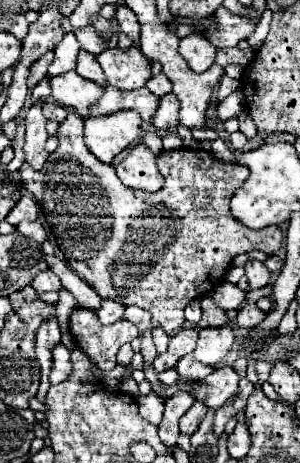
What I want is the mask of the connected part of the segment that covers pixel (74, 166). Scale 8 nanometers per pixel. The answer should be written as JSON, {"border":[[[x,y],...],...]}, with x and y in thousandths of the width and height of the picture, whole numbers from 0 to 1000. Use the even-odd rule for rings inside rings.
{"border":[[[227,246],[197,270],[193,298],[200,311],[180,333],[160,337],[147,363],[113,380],[113,363],[100,354],[73,354],[73,397],[87,406],[127,406],[127,423],[160,428],[133,441],[153,484],[173,497],[173,510],[193,536],[213,549],[227,575],[287,605],[333,644],[367,644],[407,661],[460,661],[513,678],[513,708],[540,704],[560,726],[580,726],[613,704],[613,665],[627,652],[693,639],[740,605],[753,605],[753,587],[780,562],[780,553],[867,540],[893,553],[920,549],[940,536],[947,505],[927,488],[893,488],[873,497],[833,497],[767,462],[767,428],[780,410],[827,384],[827,367],[780,350],[727,346],[707,328],[687,324],[600,324],[547,326],[520,341],[533,374],[547,382],[547,406],[527,415],[460,415],[420,406],[367,354],[340,354],[280,311],[280,259],[260,246]],[[427,570],[500,575],[500,583],[420,583]]]}

